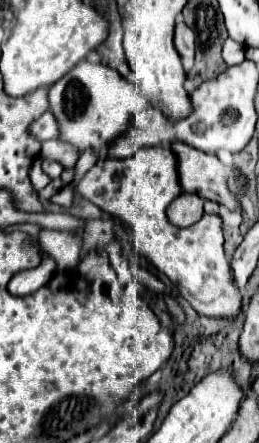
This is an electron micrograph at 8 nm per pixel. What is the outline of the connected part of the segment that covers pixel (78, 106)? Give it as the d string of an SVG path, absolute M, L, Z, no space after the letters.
M82 60L60 82L48 88L48 102L60 128L60 140L72 144L78 154L94 150L98 160L106 156L108 144L126 132L134 114L146 106L132 82L124 80L114 68L90 64L88 60Z

